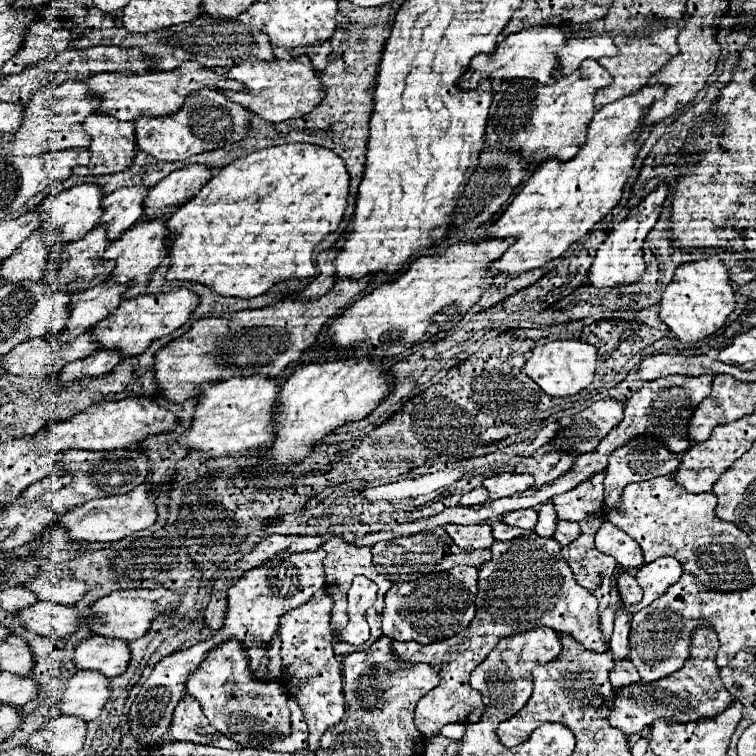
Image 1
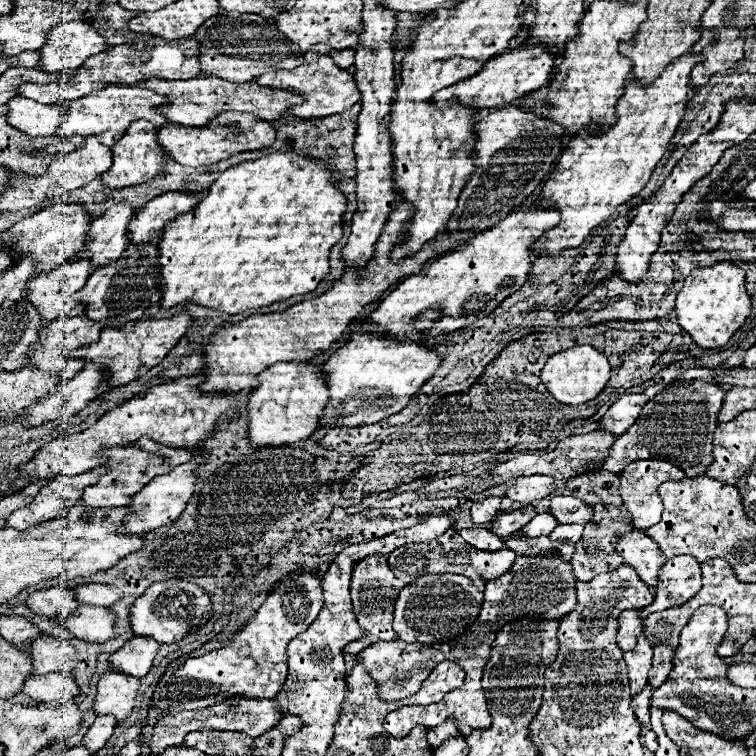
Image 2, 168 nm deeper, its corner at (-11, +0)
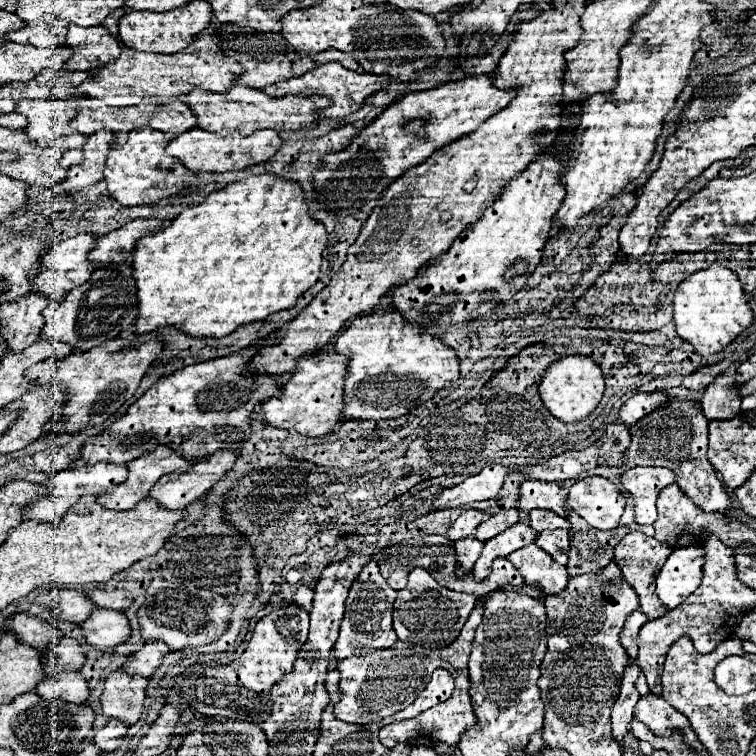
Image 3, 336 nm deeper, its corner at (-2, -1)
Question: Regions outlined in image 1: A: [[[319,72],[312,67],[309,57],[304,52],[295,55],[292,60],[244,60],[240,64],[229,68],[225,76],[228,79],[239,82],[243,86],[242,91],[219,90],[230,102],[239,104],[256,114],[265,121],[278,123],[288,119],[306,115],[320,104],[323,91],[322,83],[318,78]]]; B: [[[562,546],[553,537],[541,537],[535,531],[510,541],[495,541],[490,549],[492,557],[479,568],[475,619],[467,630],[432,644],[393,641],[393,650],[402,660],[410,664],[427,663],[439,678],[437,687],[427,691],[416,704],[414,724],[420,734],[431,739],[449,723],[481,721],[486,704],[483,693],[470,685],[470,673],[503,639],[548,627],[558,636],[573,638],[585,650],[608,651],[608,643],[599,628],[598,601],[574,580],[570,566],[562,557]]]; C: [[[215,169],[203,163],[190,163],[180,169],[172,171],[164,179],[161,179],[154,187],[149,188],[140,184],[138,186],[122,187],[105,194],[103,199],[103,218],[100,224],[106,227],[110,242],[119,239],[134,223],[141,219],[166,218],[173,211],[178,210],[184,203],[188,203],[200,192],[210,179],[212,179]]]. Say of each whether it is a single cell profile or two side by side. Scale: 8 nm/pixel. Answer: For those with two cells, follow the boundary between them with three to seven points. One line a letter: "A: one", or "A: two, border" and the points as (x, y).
A: one
B: one
C: two, border (150, 188), (146, 195), (141, 218)

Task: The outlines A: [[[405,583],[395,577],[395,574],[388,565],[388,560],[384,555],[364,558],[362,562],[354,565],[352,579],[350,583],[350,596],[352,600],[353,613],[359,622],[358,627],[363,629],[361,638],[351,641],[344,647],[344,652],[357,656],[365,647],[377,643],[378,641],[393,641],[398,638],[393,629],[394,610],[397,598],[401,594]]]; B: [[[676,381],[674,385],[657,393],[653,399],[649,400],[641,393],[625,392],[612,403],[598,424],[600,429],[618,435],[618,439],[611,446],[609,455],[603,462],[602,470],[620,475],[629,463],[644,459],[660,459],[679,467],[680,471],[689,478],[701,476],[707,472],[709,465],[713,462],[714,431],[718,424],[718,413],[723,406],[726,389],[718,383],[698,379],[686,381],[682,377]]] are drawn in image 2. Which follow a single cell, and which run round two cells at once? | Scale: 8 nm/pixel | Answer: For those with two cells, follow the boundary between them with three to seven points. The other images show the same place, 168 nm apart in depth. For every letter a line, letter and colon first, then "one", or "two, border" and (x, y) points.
A: one
B: two, border (648, 399), (632, 425), (618, 436)

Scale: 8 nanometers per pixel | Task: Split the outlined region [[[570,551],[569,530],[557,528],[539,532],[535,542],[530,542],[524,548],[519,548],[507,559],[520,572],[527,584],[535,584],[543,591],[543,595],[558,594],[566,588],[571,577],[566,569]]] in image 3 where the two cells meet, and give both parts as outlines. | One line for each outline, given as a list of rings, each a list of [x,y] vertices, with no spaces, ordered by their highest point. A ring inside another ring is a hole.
[[[561,528],[546,529],[543,532],[539,532],[535,541],[539,548],[545,550],[550,557],[554,558],[554,561],[561,566],[567,565],[570,551],[569,530]]]
[[[530,542],[507,557],[527,584],[535,584],[543,595],[558,594],[566,588],[571,577],[566,566],[561,566],[548,552]]]

